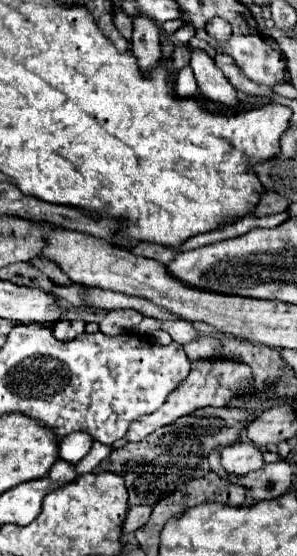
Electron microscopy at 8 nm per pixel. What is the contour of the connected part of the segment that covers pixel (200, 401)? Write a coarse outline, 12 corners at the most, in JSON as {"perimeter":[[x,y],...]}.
{"perimeter":[[197,360],[167,402],[131,422],[125,440],[205,406],[225,406],[251,382],[247,364]]}

